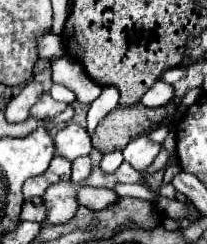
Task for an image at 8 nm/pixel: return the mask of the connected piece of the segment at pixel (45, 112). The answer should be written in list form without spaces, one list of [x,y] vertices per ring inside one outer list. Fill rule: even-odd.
[[[45,92],[45,94],[41,96],[41,100],[31,108],[31,116],[33,116],[33,118],[37,118],[37,120],[53,118],[53,116],[61,114],[65,108],[67,108],[67,104],[53,100],[53,98],[51,98],[51,94],[47,94],[47,92]]]

